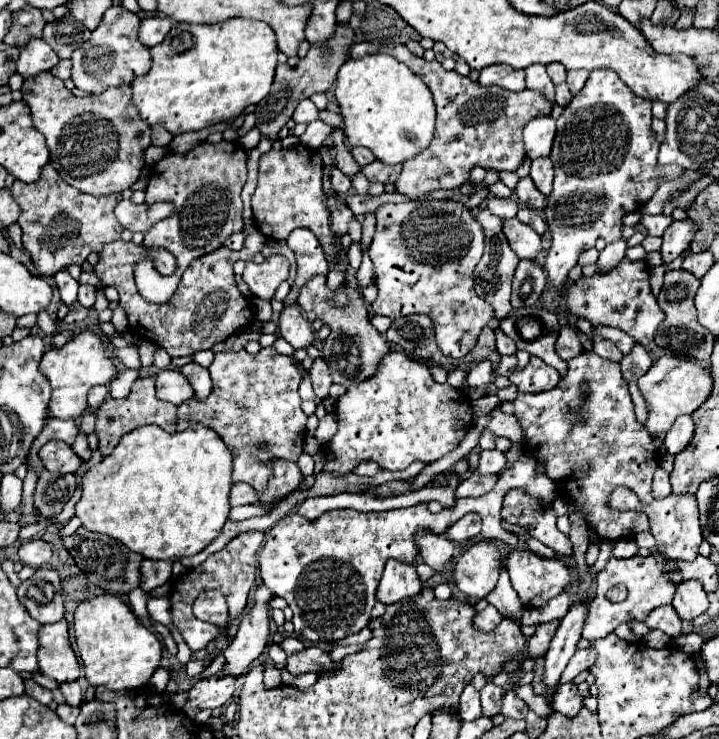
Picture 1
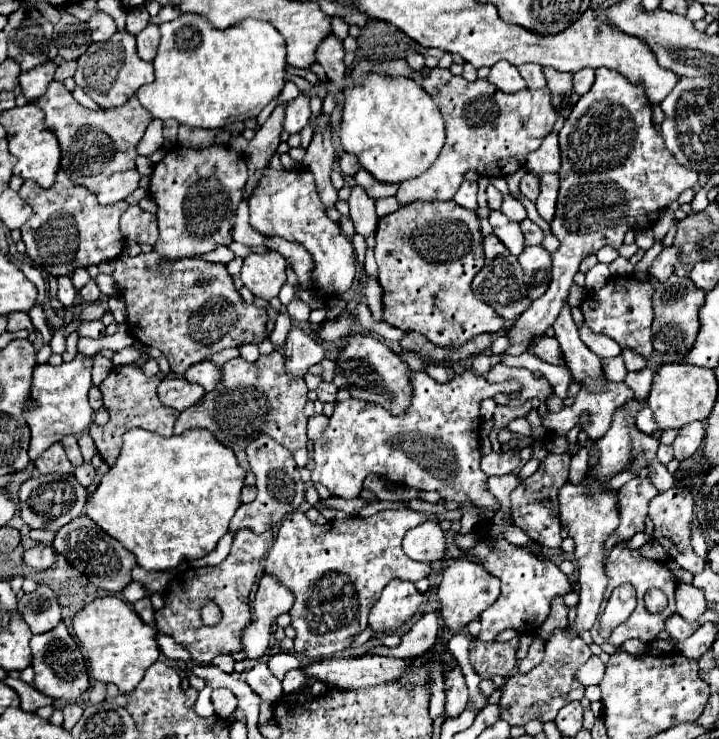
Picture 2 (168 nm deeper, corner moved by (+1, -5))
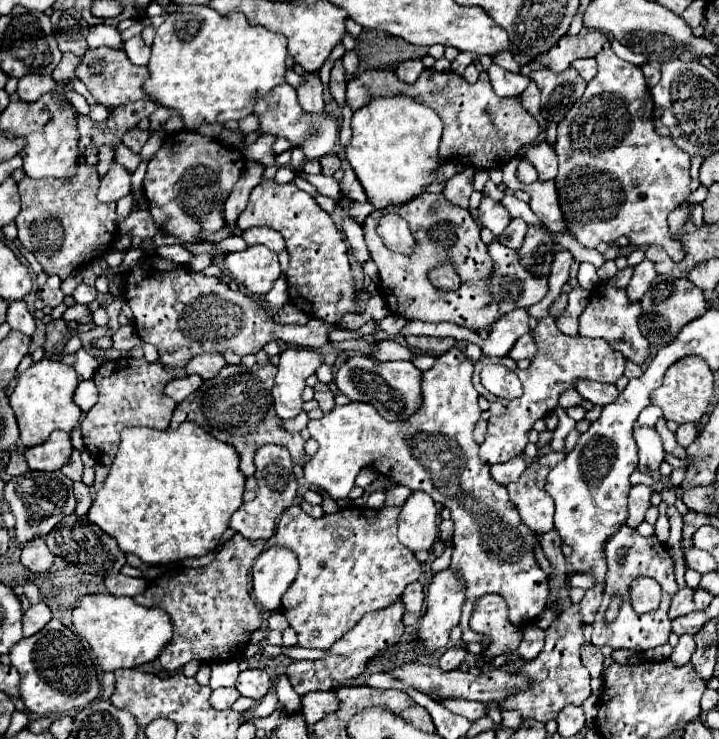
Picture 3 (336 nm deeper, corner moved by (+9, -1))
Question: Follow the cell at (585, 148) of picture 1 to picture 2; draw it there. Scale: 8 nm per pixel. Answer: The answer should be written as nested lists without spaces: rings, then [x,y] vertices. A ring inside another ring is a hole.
[[[601,67],[595,71],[593,87],[577,101],[577,107],[573,107],[571,115],[565,119],[563,129],[559,131],[559,147],[561,147],[561,171],[559,171],[561,187],[559,187],[555,217],[551,221],[551,231],[561,245],[555,253],[551,253],[553,277],[549,289],[529,305],[529,309],[513,323],[513,327],[507,333],[511,337],[511,347],[505,353],[509,355],[525,353],[527,343],[533,337],[545,333],[545,329],[555,323],[567,301],[569,287],[573,285],[573,275],[579,271],[581,261],[589,253],[597,253],[605,245],[619,249],[623,245],[623,235],[629,229],[643,229],[653,225],[655,217],[659,217],[659,211],[663,207],[675,201],[681,191],[697,183],[697,173],[677,165],[673,155],[669,155],[661,139],[661,133],[655,131],[651,123],[651,103],[645,99],[643,87],[629,83],[621,73],[613,69]]]

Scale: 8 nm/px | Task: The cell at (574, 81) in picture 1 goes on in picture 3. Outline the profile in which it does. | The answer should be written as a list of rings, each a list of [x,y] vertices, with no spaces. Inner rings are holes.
[[[577,59],[571,67],[577,69],[585,81],[591,81],[597,75],[597,61],[595,59]]]

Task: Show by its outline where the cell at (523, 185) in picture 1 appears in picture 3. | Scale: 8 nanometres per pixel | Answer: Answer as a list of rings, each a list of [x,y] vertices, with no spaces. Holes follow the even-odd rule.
[[[527,159],[519,161],[519,165],[517,165],[517,179],[521,183],[535,183],[537,181],[537,171]]]

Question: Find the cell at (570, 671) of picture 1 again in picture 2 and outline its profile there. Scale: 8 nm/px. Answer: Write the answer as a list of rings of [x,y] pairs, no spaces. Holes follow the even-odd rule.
[[[593,655],[585,665],[581,665],[581,667],[575,671],[575,679],[577,679],[579,683],[585,683],[585,685],[597,685],[597,683],[601,681],[603,673],[605,673],[603,661]]]

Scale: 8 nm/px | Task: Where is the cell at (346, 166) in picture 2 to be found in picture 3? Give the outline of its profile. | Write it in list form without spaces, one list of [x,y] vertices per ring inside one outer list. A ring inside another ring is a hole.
[[[325,155],[319,159],[319,163],[321,163],[323,175],[333,175],[341,167],[341,159],[337,155]]]

